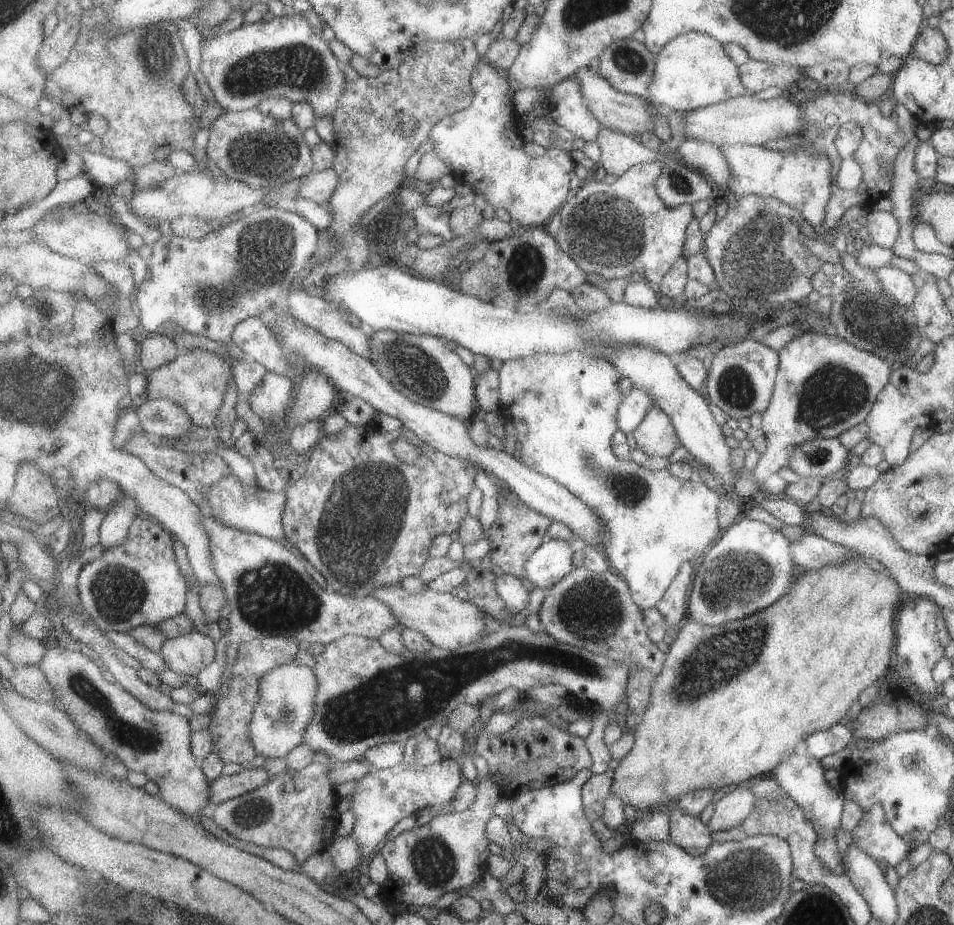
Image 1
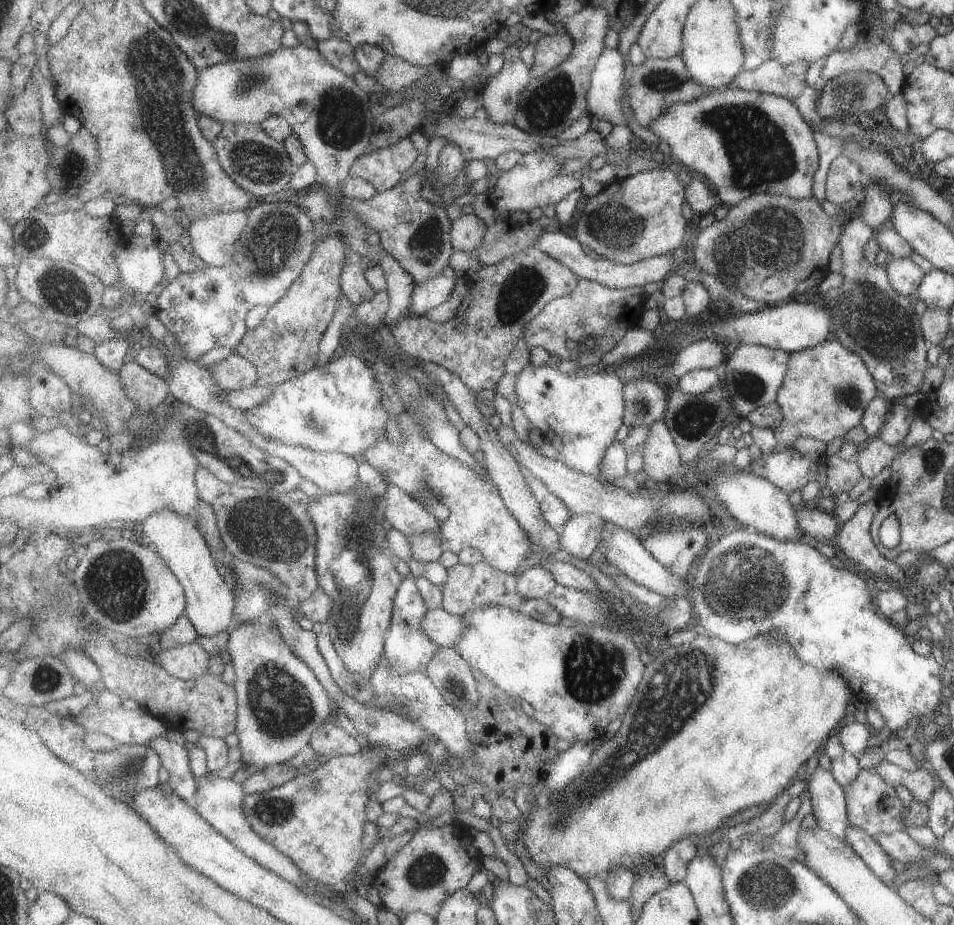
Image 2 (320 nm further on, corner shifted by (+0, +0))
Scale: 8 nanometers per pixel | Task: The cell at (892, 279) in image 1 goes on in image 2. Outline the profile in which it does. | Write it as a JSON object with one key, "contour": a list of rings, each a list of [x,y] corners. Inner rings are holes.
{"contour":[[[909,257],[893,259],[883,265],[890,287],[901,296],[909,296],[917,290],[924,272]]]}

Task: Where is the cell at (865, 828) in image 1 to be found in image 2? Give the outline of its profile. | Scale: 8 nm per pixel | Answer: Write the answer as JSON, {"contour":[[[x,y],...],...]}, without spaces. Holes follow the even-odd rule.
{"contour":[[[872,768],[859,769],[853,777],[853,782],[850,782],[844,791],[848,820],[853,828],[863,829],[870,837],[905,830],[900,819],[903,806],[895,793],[895,787],[885,783]]]}

